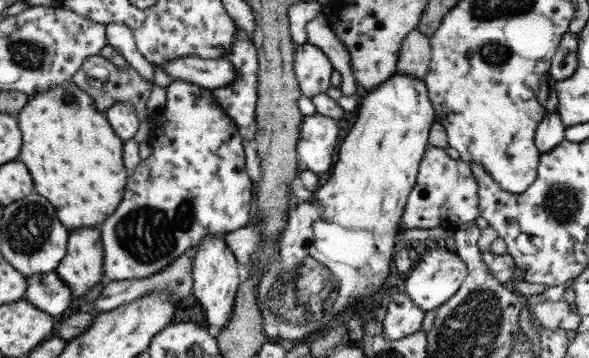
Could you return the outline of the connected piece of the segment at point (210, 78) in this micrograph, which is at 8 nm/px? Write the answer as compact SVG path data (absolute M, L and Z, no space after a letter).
M187 57L157 64L173 80L185 80L207 89L226 88L240 75L227 59L205 60Z

